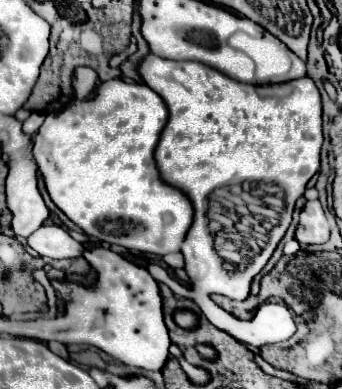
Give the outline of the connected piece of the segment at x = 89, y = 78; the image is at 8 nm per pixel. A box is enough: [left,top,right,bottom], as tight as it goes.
[72,66,98,100]

